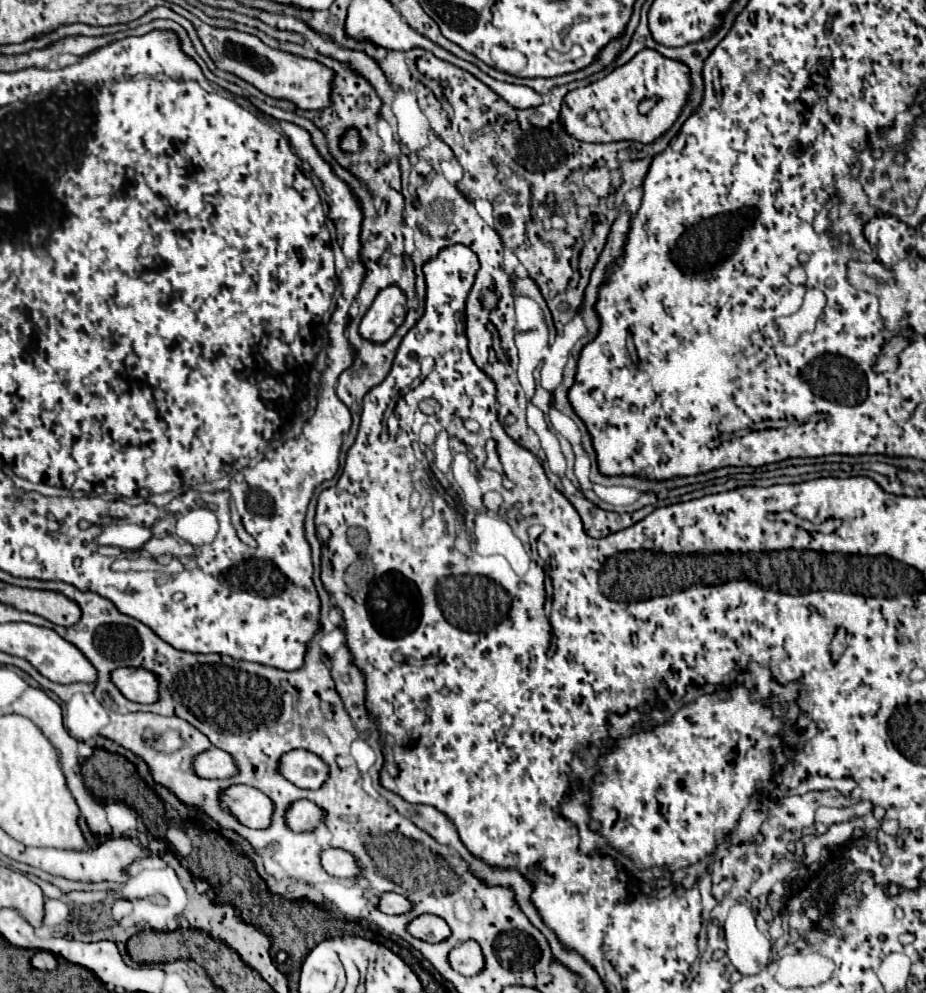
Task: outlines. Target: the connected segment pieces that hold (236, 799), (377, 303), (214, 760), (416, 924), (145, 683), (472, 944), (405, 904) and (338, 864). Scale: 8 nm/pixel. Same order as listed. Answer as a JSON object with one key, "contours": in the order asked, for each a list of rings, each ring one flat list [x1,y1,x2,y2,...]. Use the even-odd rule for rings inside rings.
{"contours":[[[230,785,220,793,220,807,230,811,238,823,254,829,270,825,272,801,250,785]],[[386,287,378,293,372,307,360,321,358,333,372,343,386,343,406,317,406,297,398,287]],[[210,747,198,753,192,761,192,767,194,767,194,773,204,779,226,779,236,773,234,759,226,751,216,747]],[[420,915,408,923,408,933,416,939,428,941,428,943,440,943,450,937,450,927,444,919,436,915]],[[114,669,112,683,130,701,154,703,158,699,158,677,146,669]],[[464,941,462,945,454,947,448,953,448,963,460,975,466,975,466,977,476,975,484,967,482,949,480,949,480,945,476,941]],[[384,893,380,895,380,905,378,909,382,913,388,913,388,915,402,915,406,911,412,909,412,903,404,897,404,895,396,895,396,893]],[[324,849,324,853,320,853,320,863,332,877,356,877,360,873,354,857,344,849]]]}

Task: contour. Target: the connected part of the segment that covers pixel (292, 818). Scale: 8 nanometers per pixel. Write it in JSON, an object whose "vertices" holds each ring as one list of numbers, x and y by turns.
{"vertices":[[294,801,288,807,288,813,284,815,288,829,300,833,300,831,312,831,324,821,324,811,316,807,312,801]]}

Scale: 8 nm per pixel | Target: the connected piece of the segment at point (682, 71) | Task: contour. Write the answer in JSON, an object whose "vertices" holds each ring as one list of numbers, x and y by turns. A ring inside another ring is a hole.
{"vertices":[[642,49,604,79,570,91,564,97,564,105,560,109,560,123,564,125,564,131,578,141,612,143,620,139,632,139,640,143,652,143,672,127,678,111,686,103,688,93,690,71,686,65,666,59,654,49],[622,97,632,97,632,101,624,103]]}

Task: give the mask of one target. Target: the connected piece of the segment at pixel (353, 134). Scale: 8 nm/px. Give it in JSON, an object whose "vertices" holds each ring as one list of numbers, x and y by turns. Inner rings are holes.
{"vertices":[[349,129,340,137,340,149,344,153,356,153,356,149,360,149,360,135,356,129]]}

